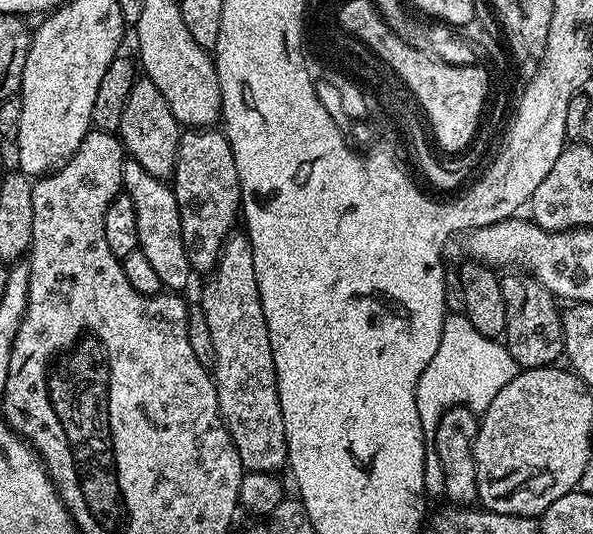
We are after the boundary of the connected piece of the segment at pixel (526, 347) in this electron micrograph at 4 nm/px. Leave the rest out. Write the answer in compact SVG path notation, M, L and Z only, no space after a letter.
M508 271L500 277L502 287L502 303L506 303L506 327L504 328L503 344L507 345L510 355L516 361L520 369L542 369L557 364L556 360L564 357L564 323L562 309L557 298L552 296L551 291L542 287L538 279L523 271Z

